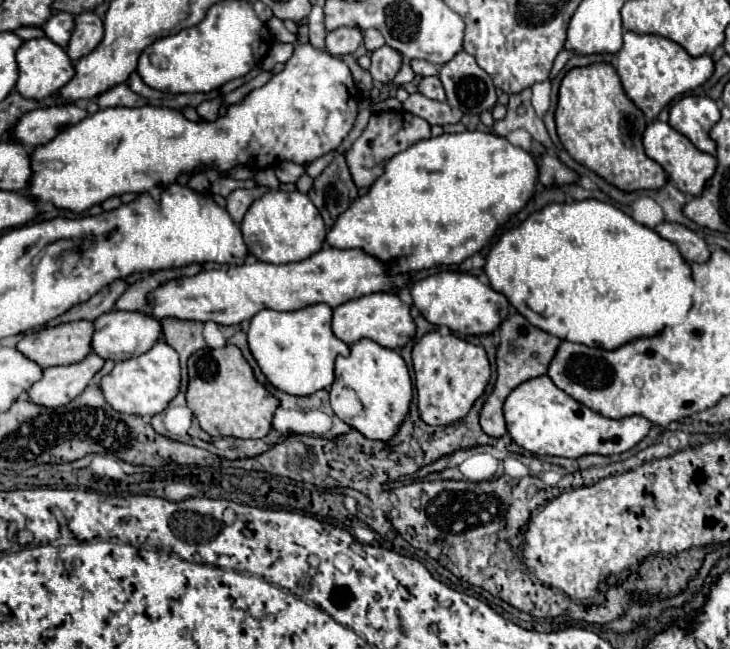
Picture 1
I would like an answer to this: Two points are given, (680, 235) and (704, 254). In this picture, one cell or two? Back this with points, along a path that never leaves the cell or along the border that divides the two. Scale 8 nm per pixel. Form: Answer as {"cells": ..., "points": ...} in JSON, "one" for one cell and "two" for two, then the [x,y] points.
{"cells":"one","points":[[695,249]]}

